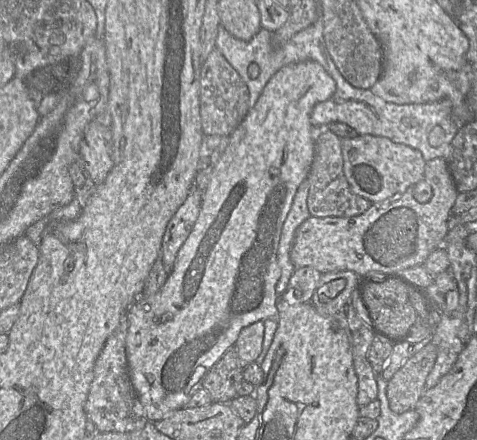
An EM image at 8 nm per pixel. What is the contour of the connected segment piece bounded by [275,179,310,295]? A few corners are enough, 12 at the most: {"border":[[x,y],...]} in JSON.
{"border":[[309,183],[297,188],[278,247],[281,276],[275,288],[286,290],[295,266],[290,258],[296,229],[310,217]]}

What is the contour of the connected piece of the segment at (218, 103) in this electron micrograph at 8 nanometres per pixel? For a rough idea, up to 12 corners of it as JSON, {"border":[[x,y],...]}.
{"border":[[216,48],[200,69],[203,134],[229,137],[250,110]]}

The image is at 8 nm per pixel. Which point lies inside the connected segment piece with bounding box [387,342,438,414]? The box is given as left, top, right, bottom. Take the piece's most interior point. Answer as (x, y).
(404, 389)

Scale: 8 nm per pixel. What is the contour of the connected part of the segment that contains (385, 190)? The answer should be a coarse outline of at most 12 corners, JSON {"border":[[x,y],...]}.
{"border":[[386,137],[342,138],[351,190],[372,204],[424,178],[421,152]]}

